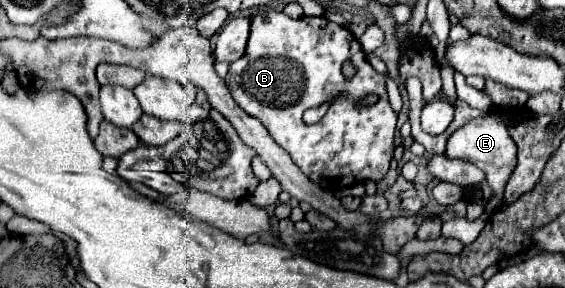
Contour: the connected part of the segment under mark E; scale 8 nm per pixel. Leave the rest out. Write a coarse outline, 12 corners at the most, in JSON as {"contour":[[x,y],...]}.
{"contour":[[496,109],[450,135],[448,159],[474,163],[502,205],[516,143]]}

